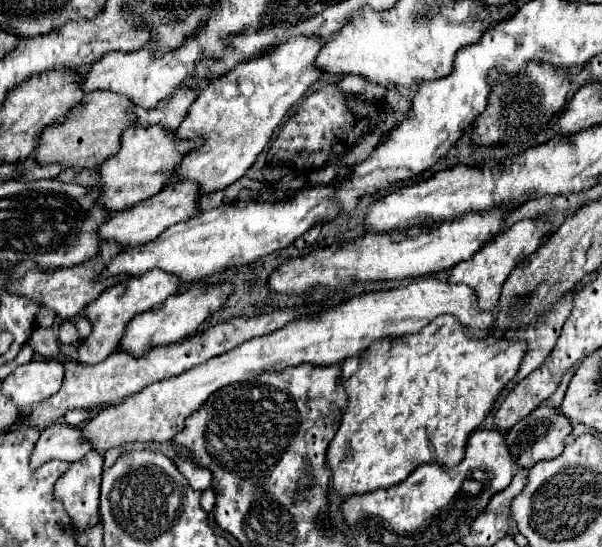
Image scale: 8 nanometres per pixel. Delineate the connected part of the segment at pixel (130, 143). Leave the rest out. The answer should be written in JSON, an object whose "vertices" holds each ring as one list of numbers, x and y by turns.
{"vertices":[[132,124,122,134,122,148,118,154,110,156,100,164,102,174,102,192,100,202,112,210,126,210,128,206,136,206,138,202,144,202,146,198,158,194,162,188,166,188,166,182,172,178,174,170,180,166,182,158,190,154,198,144,198,140,182,140,176,136,174,130,164,126,140,126]]}

